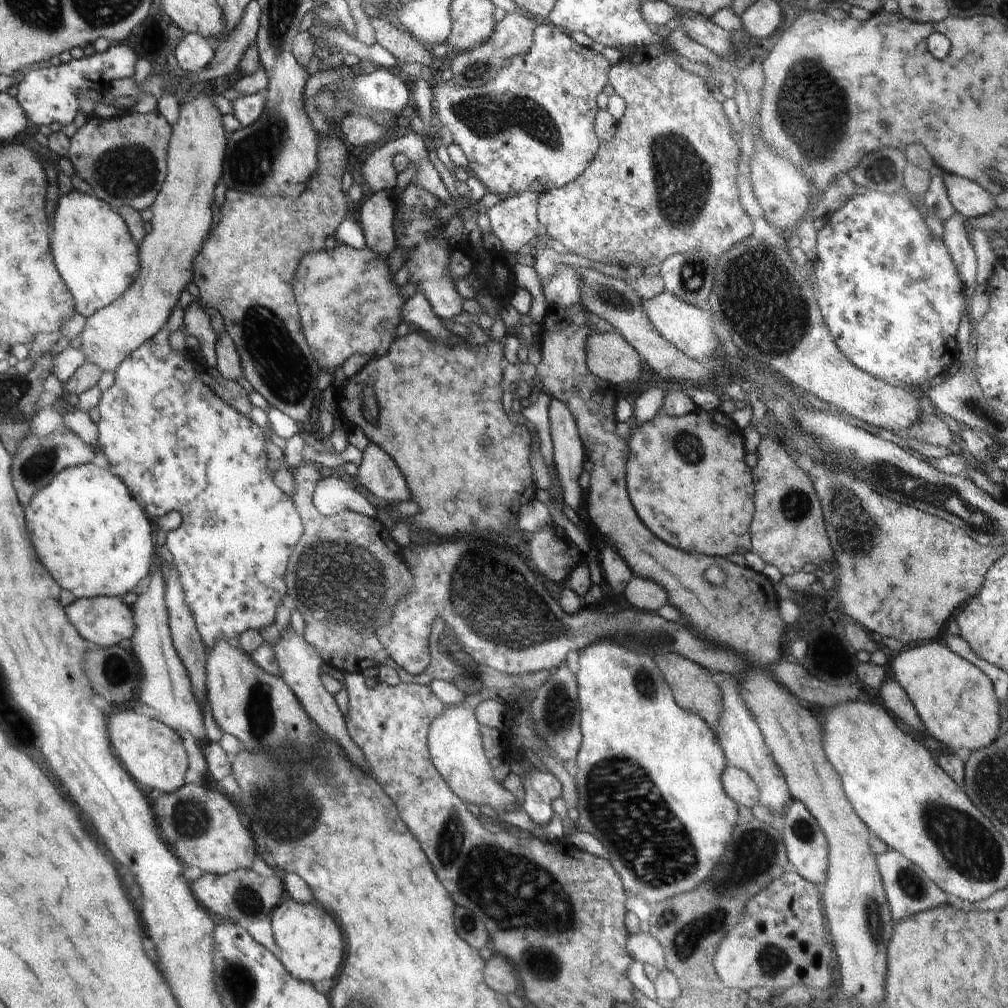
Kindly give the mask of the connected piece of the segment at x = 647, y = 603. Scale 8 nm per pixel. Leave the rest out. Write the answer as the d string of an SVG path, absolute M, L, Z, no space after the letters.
M633 575L628 581L622 601L634 609L651 613L656 613L661 606L668 602L667 594L661 586L636 575Z

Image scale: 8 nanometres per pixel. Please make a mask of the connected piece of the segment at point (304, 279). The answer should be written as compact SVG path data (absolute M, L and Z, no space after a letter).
M336 242L334 250L324 249L308 253L301 258L298 273L295 274L294 293L300 302L300 318L304 336L320 371L326 369L334 378L334 368L353 354L366 354L369 358L382 357L396 338L398 324L402 323L401 310L406 302L401 296L400 287L392 285L387 259L382 259L366 246L362 250Z

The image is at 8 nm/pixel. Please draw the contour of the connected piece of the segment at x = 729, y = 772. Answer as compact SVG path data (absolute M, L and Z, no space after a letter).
M728 765L722 773L724 792L737 804L752 808L759 804L759 788L744 770Z

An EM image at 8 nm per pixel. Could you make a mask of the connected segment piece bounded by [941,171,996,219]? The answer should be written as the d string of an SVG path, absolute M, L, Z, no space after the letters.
M942 171L941 179L952 208L962 218L980 217L996 207L993 196L968 178Z

